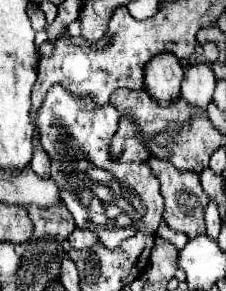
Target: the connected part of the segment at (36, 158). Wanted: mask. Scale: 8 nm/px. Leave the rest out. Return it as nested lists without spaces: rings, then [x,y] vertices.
[[[34,150],[30,168],[40,176],[40,178],[50,178],[50,156],[44,150]]]

